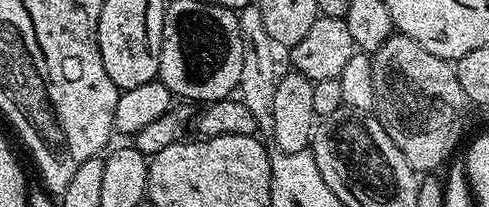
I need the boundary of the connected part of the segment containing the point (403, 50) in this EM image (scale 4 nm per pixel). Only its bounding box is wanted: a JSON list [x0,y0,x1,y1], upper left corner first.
[371,34,468,174]

